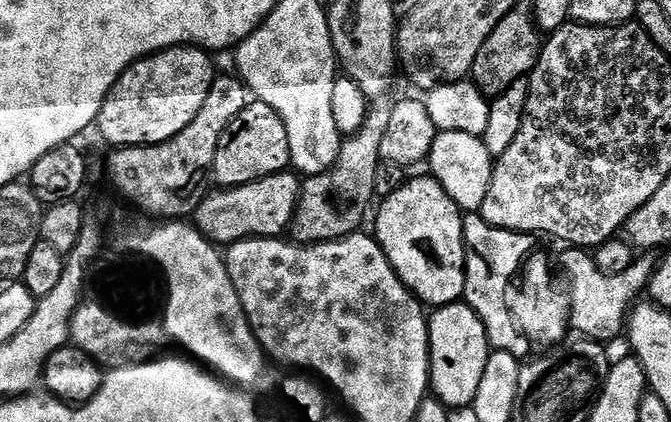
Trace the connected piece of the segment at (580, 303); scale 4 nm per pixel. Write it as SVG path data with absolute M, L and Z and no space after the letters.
M575 246L561 251L561 260L568 260L572 276L576 276L576 292L572 295L573 327L581 337L597 342L609 342L625 331L639 292L647 289L654 271L653 261L633 259L622 274L606 274L587 251Z

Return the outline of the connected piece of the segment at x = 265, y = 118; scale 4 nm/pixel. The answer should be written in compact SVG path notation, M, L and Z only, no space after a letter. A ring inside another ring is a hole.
M253 99L245 103L243 110L225 127L217 144L217 154L212 162L210 175L217 180L221 189L239 188L242 184L249 184L255 180L261 180L267 176L273 176L275 172L285 171L289 167L292 155L290 154L290 142L286 134L284 119L268 106L266 102Z

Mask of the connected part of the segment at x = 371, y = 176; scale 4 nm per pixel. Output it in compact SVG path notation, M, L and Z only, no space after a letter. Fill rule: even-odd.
M369 114L364 127L353 132L341 143L336 165L331 170L311 177L303 185L300 200L296 203L296 214L292 217L290 232L299 243L325 244L327 240L340 240L350 236L361 227L368 203L376 192L376 179L380 176L380 140L384 137L385 121L375 120Z

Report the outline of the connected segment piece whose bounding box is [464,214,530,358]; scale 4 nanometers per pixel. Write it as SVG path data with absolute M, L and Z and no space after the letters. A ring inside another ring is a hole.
M468 214L464 216L464 246L472 246L480 250L480 260L486 264L486 270L490 274L496 274L498 288L496 292L488 292L484 296L484 308L477 310L481 320L484 322L484 329L488 332L488 342L493 349L501 352L509 352L514 357L524 358L530 350L529 340L520 340L516 336L516 328L512 328L512 320L508 320L508 312L504 312L504 288L511 288L508 285L508 276L516 272L516 264L520 264L520 256L528 251L528 240L521 239L521 232L511 232L505 228L495 228L493 224L487 224L484 217L479 214Z

